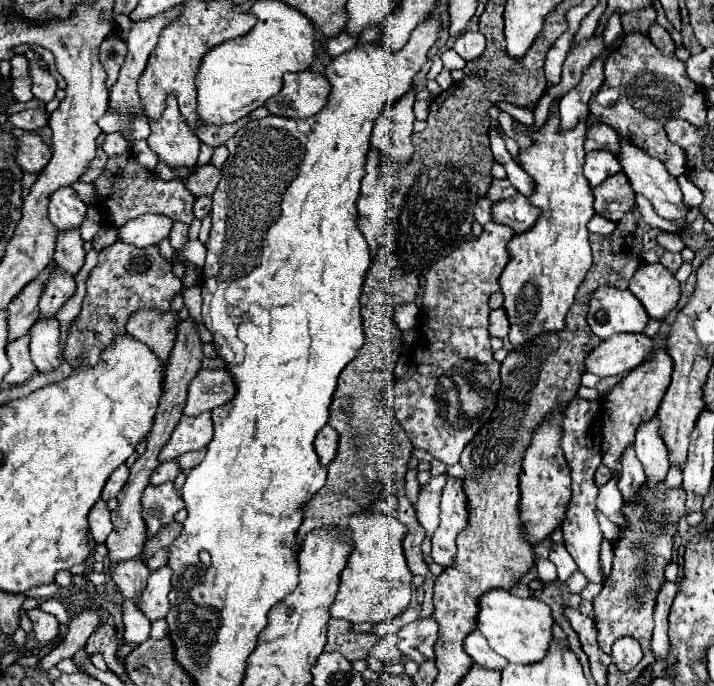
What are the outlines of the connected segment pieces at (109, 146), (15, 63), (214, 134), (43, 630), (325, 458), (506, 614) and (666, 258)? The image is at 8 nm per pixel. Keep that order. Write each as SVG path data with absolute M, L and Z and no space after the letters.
M107 134L105 142L103 142L103 150L109 158L119 156L119 154L125 154L129 150L129 142L125 140L123 134Z
M15 54L10 60L11 64L11 92L19 102L27 102L33 98L31 92L31 74L29 73L29 60L24 54Z
M247 116L247 118L241 118L241 120L237 120L235 124L223 124L223 126L215 126L215 124L205 124L205 126L201 126L199 128L199 132L197 132L197 136L199 136L199 140L201 142L205 142L205 144L209 144L209 146L221 146L221 144L225 144L237 130L241 130L247 122L249 122L251 118Z
M29 610L27 616L29 616L29 620L33 622L35 640L37 640L39 644L49 646L49 644L53 644L53 642L59 638L59 634L61 634L61 630L59 630L59 620L57 620L53 614L43 612L43 610Z
M329 424L325 428L319 430L317 438L315 438L315 452L319 456L319 462L323 466L327 466L335 454L337 454L337 446L339 446L339 434L335 432L335 428L331 428Z
M491 590L479 600L477 624L489 646L515 664L535 664L545 658L553 636L553 618L547 604L537 598L519 598L507 590Z
M665 252L659 262L661 262L665 268L669 268L669 272L673 272L673 274L675 274L675 272L681 268L681 264L683 264L681 254L671 254L671 252Z

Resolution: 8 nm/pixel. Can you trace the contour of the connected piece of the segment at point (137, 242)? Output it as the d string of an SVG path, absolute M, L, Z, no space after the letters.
M143 214L119 226L119 240L137 248L145 248L151 244L159 244L163 238L167 238L171 226L173 222L167 216Z

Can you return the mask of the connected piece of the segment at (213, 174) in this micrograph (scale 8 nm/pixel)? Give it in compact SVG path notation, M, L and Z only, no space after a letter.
M207 162L195 168L195 172L185 180L185 186L193 196L207 196L213 194L219 180L221 180L221 170L211 162Z

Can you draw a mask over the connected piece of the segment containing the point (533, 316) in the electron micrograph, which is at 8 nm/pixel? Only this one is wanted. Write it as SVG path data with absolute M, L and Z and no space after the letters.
M555 106L551 112L545 126L531 134L533 146L519 154L521 166L537 184L529 200L543 210L543 216L527 232L513 236L507 246L511 260L499 278L501 292L505 294L503 308L511 322L509 342L513 348L523 348L533 336L541 336L543 332L561 332L565 328L567 310L591 268L587 222L595 214L595 196L589 180L583 176L587 124L579 122L573 130L559 132L559 114L555 114Z

